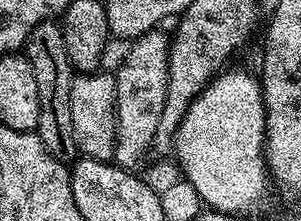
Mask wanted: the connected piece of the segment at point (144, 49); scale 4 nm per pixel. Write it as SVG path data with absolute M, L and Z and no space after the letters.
M153 29L151 31L146 32L144 35L141 35L139 39L135 40L131 44L132 47L128 52L124 55L124 64L121 65L120 68L114 71L116 77L116 157L115 162L119 164L119 166L125 169L135 168L136 159L140 159L144 154L149 154L152 139L156 135L156 121L159 119L160 114L162 113L162 105L164 104L164 98L166 97L166 85L168 84L168 49L170 46L169 36L166 34L163 35L163 30Z

